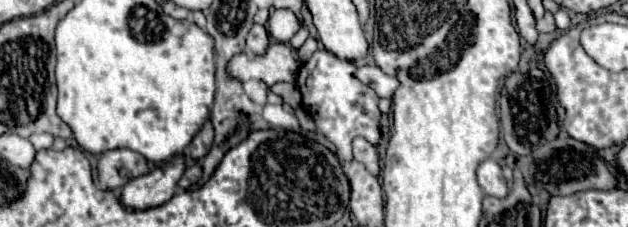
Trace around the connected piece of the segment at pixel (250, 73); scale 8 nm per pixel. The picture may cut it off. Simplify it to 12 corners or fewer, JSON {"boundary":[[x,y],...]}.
{"boundary":[[272,40],[264,54],[232,56],[230,78],[294,82],[290,46]]}

